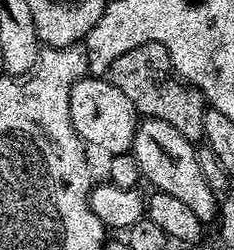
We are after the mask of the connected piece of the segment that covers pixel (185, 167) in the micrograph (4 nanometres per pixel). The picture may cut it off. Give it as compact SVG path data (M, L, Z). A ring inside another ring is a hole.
M143 118L136 126L134 137L134 141L140 141L140 145L132 145L130 151L138 159L141 176L146 181L149 180L157 192L177 196L192 211L202 209L202 213L200 213L202 218L208 217L208 213L206 213L208 201L213 201L217 194L208 195L208 191L204 187L204 178L207 177L207 174L205 170L201 170L202 165L193 142L184 137L182 133L178 133L176 134L176 141L172 141L172 137L168 137L168 145L164 145L164 133L174 132L176 129L164 121ZM184 175L186 175L186 195L184 195Z

